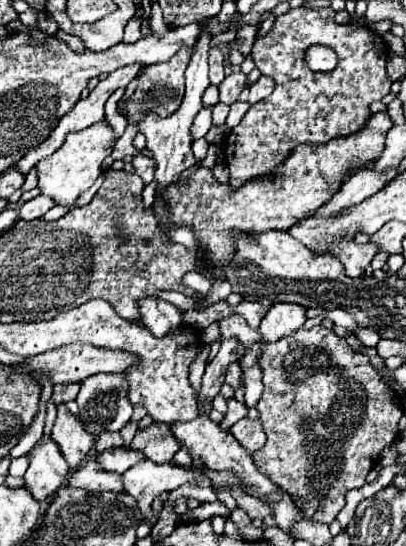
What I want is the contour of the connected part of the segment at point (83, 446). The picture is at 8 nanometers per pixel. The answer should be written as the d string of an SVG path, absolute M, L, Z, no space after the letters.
M64 403L58 405L56 409L58 409L58 415L52 427L52 439L58 443L70 469L76 469L90 453L94 439L90 433L86 433L82 423L68 411Z

